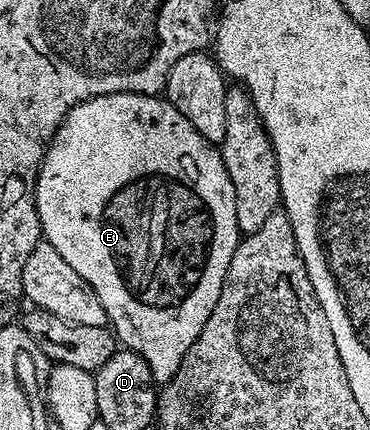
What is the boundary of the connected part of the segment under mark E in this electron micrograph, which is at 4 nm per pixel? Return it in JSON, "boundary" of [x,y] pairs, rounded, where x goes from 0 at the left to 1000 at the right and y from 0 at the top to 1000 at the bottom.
{"boundary":[[[300,216],[270,221],[254,230],[203,244],[176,265],[176,277],[159,300],[143,312],[143,328],[122,344],[122,363],[100,405],[100,437],[89,442],[95,477],[111,516],[111,542],[119,563],[149,570],[159,598],[224,644],[224,653],[268,691],[268,709],[295,740],[292,758],[316,781],[330,809],[359,816],[397,840],[414,870],[416,893],[443,895],[462,886],[489,847],[489,833],[527,802],[538,774],[549,774],[549,756],[559,756],[559,737],[570,737],[570,719],[592,700],[592,681],[603,672],[603,653],[614,644],[614,626],[635,598],[635,579],[654,553],[635,495],[635,430],[624,430],[624,412],[614,402],[614,384],[603,384],[595,349],[578,335],[562,333],[462,244],[457,233],[435,221],[378,221],[376,216]]]}

